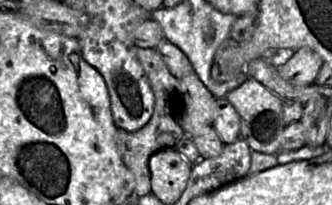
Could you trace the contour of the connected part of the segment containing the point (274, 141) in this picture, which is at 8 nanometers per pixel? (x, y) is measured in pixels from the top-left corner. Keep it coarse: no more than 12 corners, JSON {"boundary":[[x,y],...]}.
{"boundary":[[252,78],[226,98],[239,138],[277,154],[287,126],[281,98]]}

